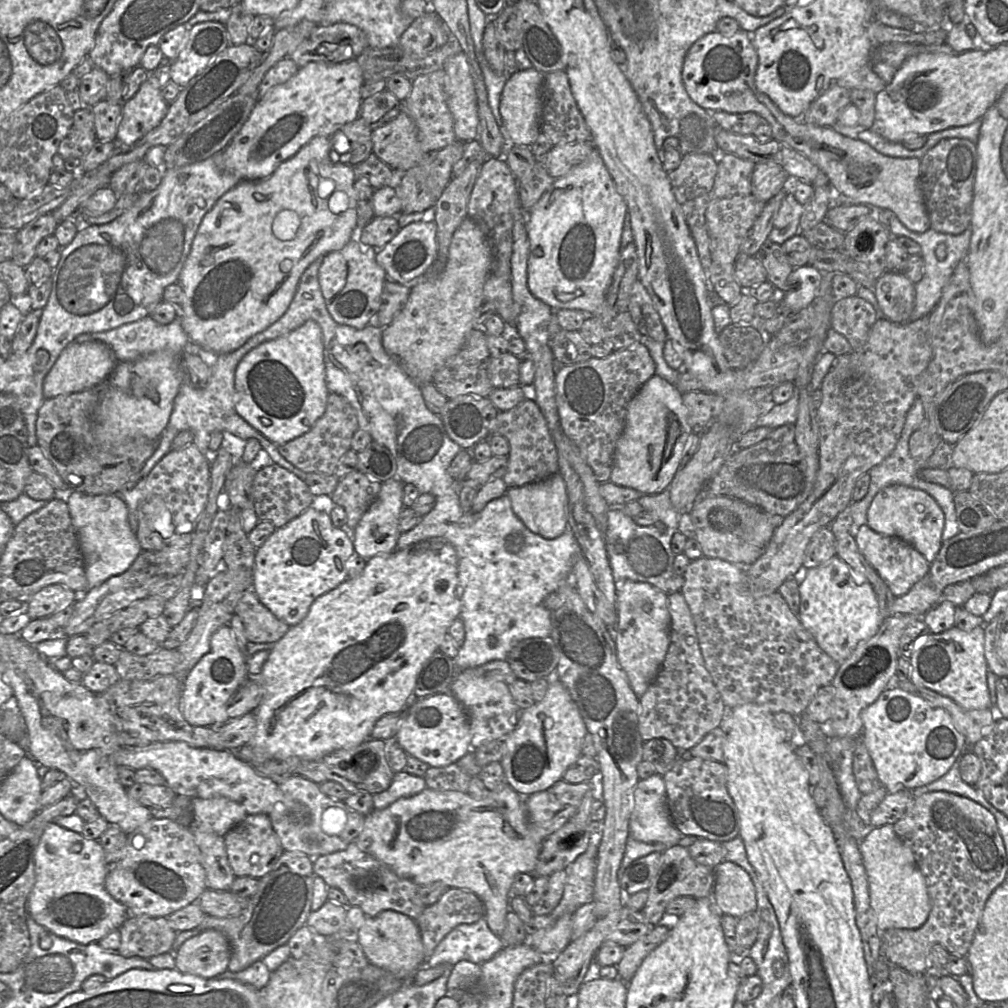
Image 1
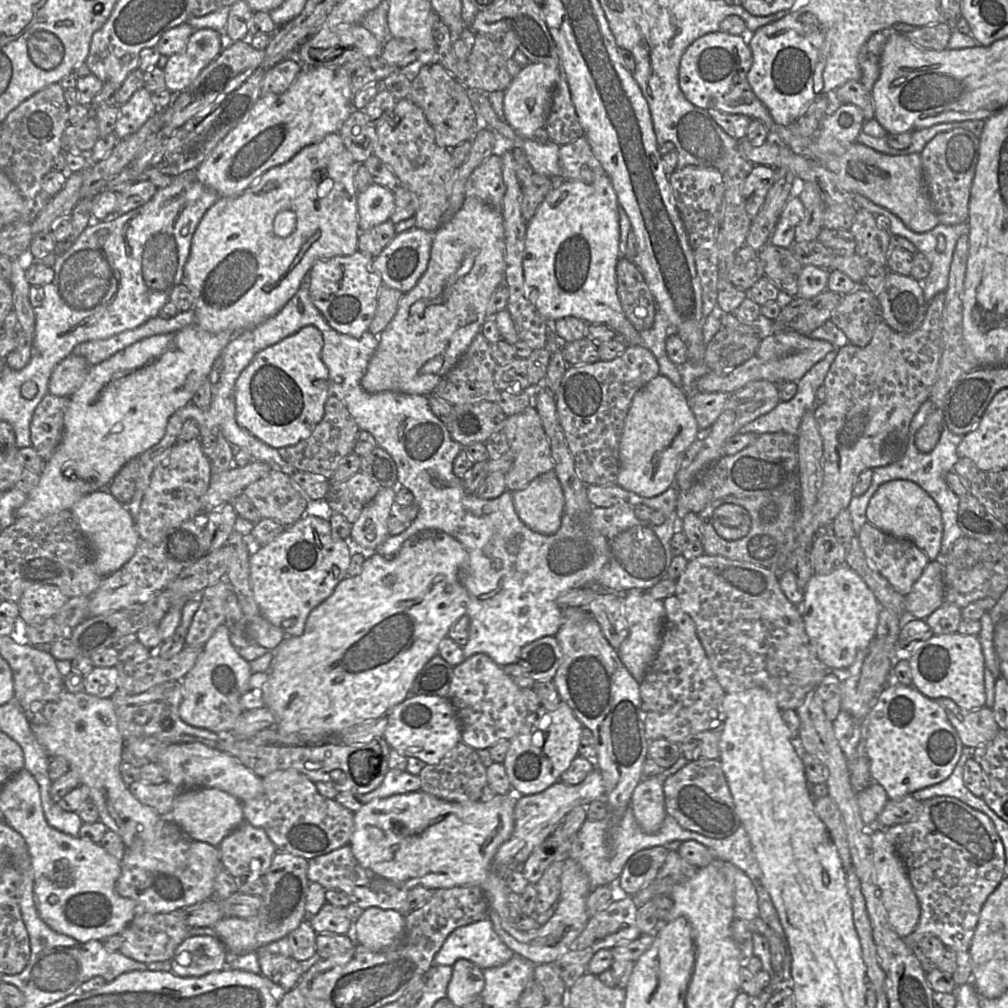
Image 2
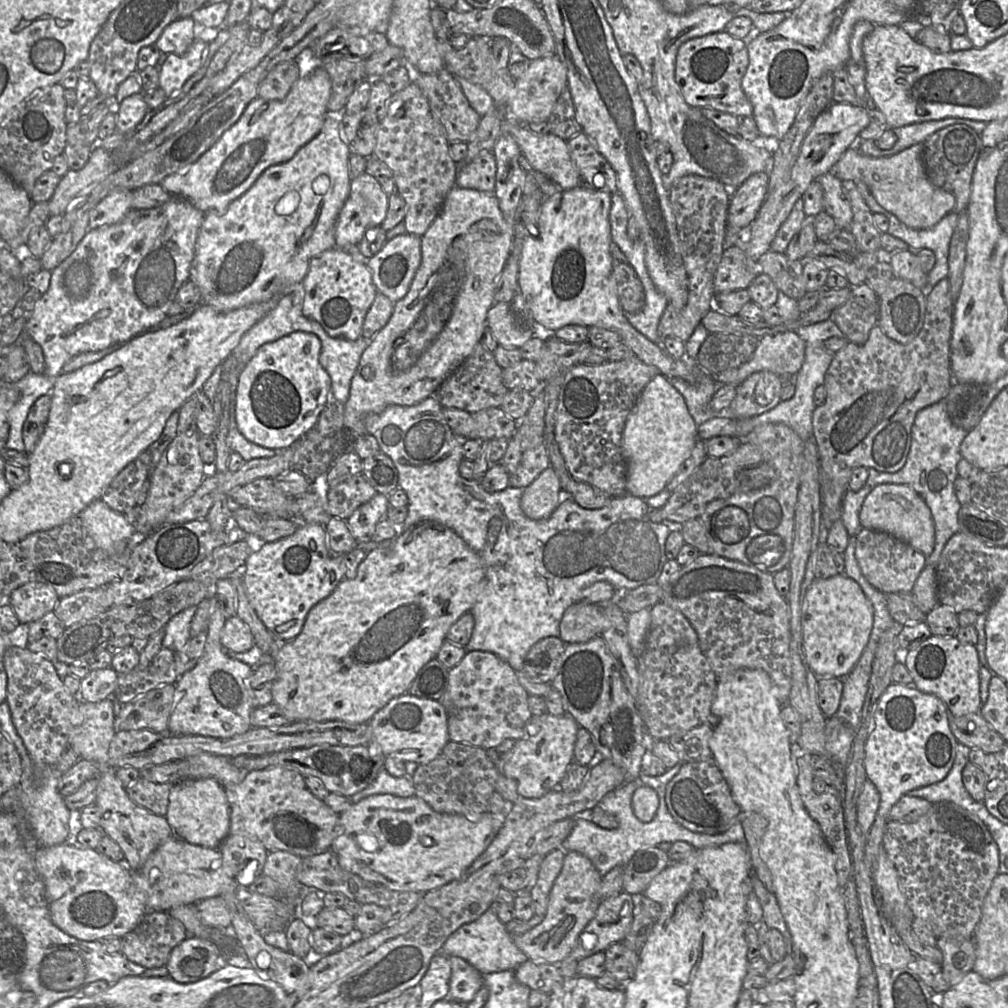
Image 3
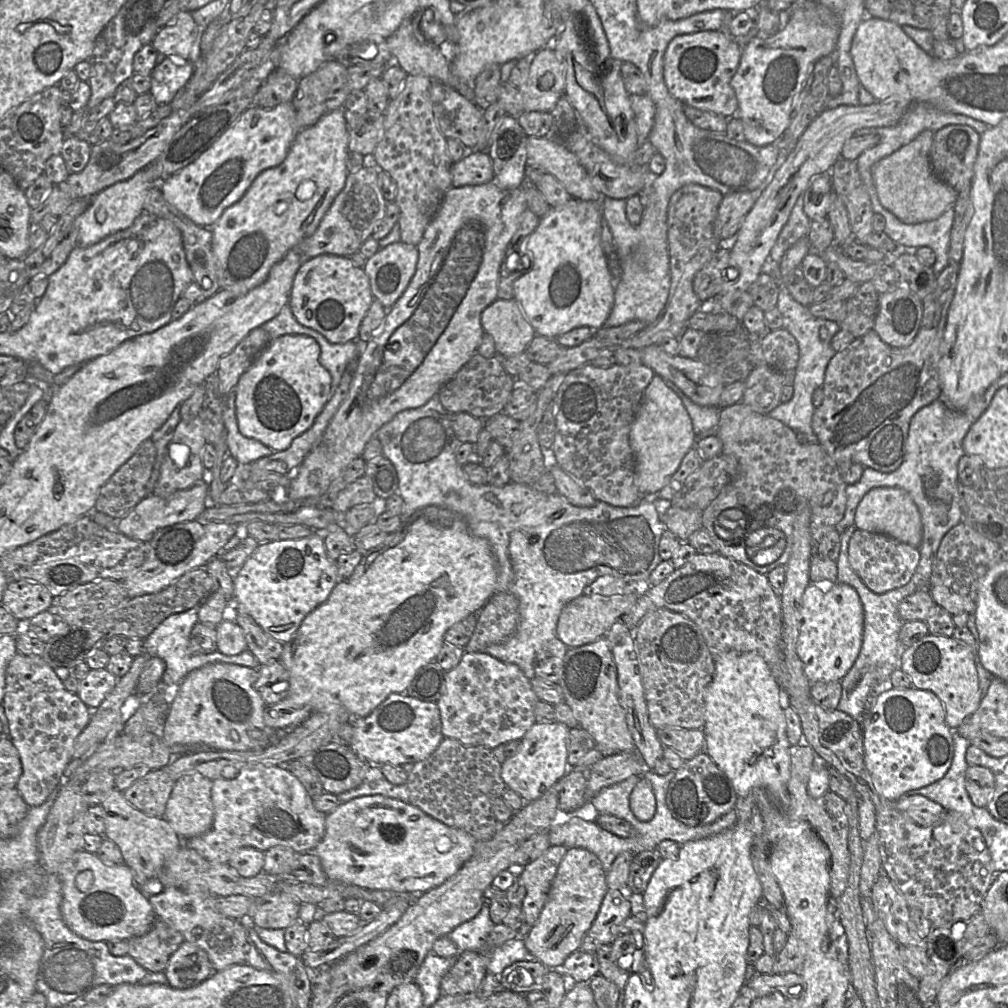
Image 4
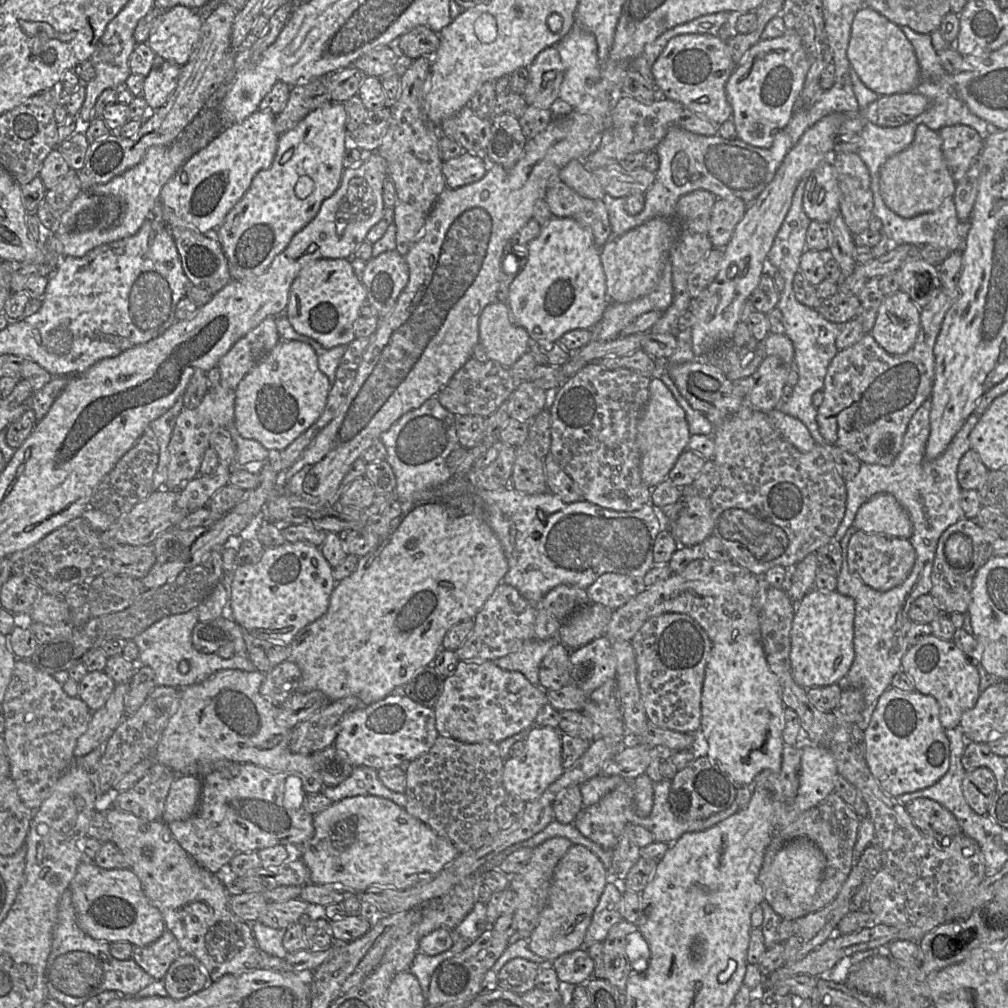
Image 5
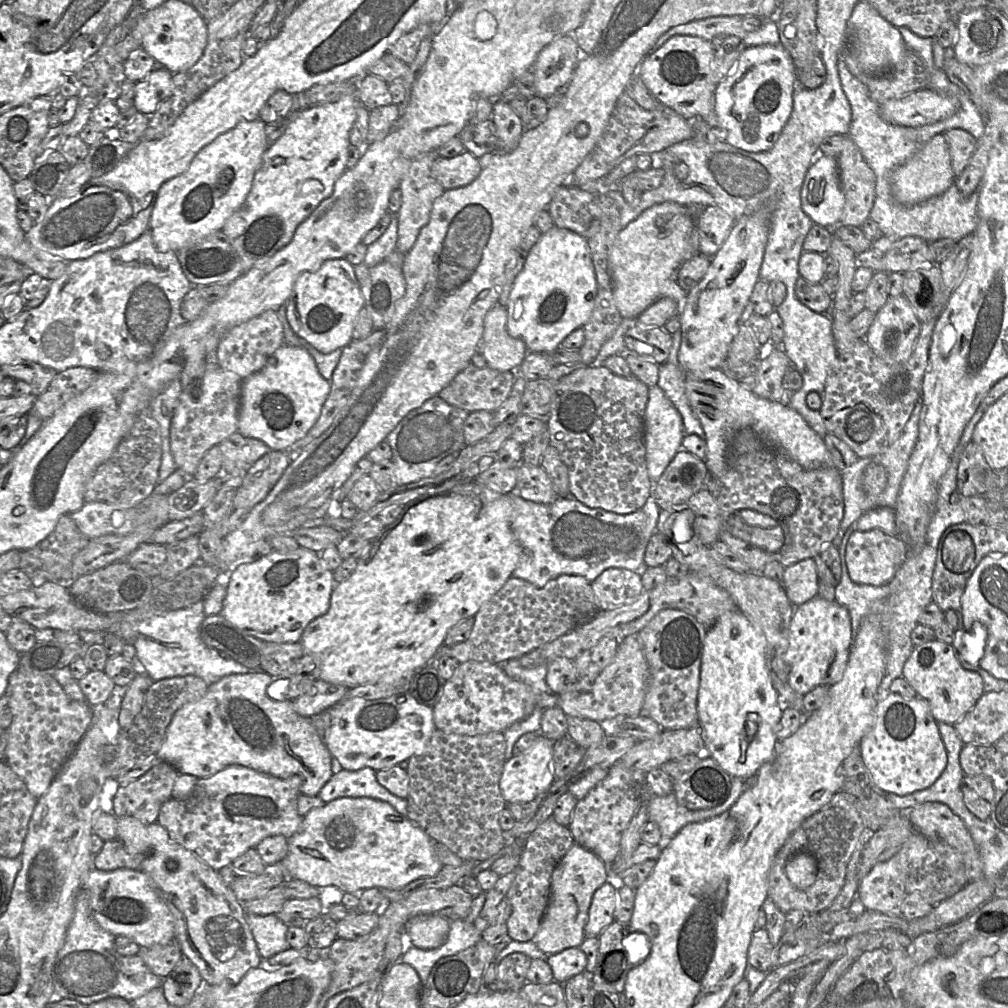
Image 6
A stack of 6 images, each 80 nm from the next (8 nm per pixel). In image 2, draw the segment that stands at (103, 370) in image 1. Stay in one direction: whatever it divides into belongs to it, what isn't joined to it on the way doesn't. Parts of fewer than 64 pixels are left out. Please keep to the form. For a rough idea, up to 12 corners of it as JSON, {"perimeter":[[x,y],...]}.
{"perimeter":[[68,355],[53,370],[49,393],[70,397],[90,367]]}

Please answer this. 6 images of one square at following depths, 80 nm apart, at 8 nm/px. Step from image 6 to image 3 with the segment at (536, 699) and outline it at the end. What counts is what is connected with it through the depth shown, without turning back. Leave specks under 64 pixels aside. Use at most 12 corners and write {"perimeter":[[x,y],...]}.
{"perimeter":[[466,652],[438,701],[451,741],[524,738],[528,697],[507,662]]}

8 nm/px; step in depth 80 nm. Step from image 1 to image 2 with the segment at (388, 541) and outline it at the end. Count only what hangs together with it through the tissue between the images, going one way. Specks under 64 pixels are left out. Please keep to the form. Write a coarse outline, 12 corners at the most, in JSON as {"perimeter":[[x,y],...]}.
{"perimeter":[[380,488],[351,526],[365,560],[389,537],[395,489]]}

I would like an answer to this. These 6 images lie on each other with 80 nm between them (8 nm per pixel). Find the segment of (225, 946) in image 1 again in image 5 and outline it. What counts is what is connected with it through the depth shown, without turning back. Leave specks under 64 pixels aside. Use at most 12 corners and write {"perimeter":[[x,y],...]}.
{"perimeter":[[181,953],[163,983],[180,1000],[212,982],[194,956]]}

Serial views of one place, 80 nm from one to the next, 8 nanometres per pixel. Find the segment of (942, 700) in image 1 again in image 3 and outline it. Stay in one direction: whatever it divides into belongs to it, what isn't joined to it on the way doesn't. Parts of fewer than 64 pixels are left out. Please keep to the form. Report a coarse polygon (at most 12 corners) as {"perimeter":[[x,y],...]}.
{"perimeter":[[948,711],[956,740],[996,753],[1007,743],[979,711]]}

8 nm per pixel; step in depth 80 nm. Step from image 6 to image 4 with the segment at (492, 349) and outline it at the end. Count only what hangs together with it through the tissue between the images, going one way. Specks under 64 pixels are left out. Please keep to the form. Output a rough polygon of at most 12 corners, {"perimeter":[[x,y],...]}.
{"perimeter":[[515,299],[481,314],[496,355],[525,351],[536,335]]}

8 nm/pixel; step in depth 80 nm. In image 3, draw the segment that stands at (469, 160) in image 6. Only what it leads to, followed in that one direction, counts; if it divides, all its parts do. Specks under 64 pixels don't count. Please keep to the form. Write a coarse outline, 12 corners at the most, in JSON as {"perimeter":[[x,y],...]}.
{"perimeter":[[482,151],[459,164],[456,186],[494,193],[497,163]]}

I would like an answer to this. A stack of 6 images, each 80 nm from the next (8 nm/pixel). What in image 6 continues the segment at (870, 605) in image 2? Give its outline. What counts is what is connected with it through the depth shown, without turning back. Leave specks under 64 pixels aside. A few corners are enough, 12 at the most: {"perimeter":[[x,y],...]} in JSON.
{"perimeter":[[815,597],[794,608],[784,660],[804,696],[842,678],[849,611]]}

